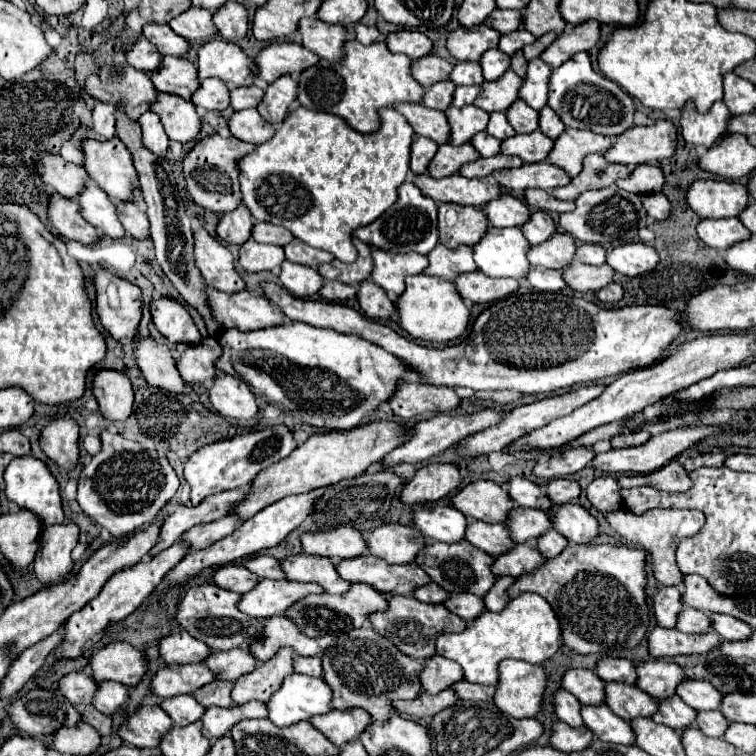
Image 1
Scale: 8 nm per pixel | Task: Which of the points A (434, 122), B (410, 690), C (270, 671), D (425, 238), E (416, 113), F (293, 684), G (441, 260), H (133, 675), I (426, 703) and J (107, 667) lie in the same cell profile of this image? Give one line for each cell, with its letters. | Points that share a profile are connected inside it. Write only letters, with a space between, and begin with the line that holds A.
A E
B
C
D
F
G
H J
I

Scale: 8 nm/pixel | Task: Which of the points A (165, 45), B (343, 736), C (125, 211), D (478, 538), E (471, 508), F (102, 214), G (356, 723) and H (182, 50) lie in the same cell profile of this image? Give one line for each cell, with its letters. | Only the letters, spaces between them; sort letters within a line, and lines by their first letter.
A H
B G
C
D
E
F

